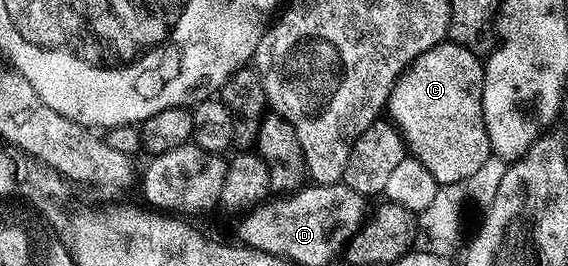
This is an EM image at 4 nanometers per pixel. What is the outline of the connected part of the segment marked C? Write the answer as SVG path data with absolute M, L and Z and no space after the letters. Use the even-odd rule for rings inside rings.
M443 42L416 57L398 75L394 89L390 91L389 119L397 126L399 134L404 138L409 155L415 156L424 166L428 166L428 174L436 178L439 186L471 177L492 154L482 113L483 71L483 61L473 56L464 46Z

